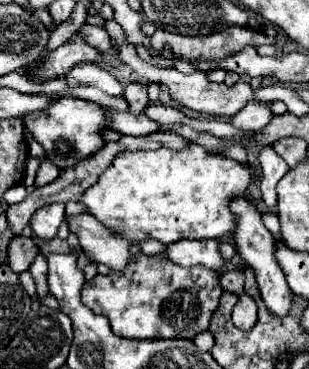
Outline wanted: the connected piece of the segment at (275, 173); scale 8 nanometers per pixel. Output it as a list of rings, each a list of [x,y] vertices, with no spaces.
[[[264,148],[260,152],[260,166],[262,166],[262,180],[260,180],[262,200],[270,210],[274,210],[278,202],[276,184],[288,172],[288,164],[272,148]]]

